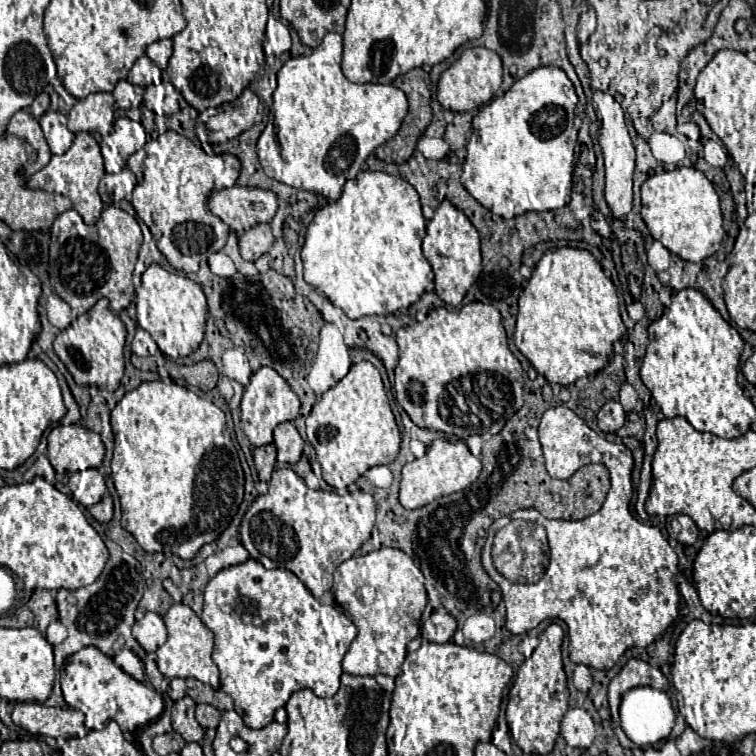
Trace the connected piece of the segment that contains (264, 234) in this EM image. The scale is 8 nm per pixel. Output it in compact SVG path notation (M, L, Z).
M256 225L240 237L240 255L246 261L256 261L258 257L270 251L272 243L274 235L270 231L270 225Z

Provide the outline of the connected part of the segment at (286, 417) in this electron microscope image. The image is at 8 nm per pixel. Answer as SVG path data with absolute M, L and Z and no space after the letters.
M262 367L250 377L248 387L244 389L242 397L242 431L250 439L254 447L272 443L272 431L286 421L294 421L300 411L300 401L296 393L288 387L288 383L270 367Z

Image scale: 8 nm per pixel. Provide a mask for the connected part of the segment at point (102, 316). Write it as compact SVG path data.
M102 299L88 313L74 319L68 329L58 333L54 351L78 385L96 385L104 391L116 391L124 375L124 345L126 327L120 317L108 309L108 299Z

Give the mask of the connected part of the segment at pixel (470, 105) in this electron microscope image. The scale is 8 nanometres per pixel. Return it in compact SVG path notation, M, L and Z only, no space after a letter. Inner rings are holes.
M470 47L470 49L464 49L462 55L458 57L458 61L442 73L442 77L438 81L438 101L444 109L450 109L454 113L472 111L480 105L490 103L490 99L496 95L500 85L502 85L500 57L486 47L478 47L478 49Z

